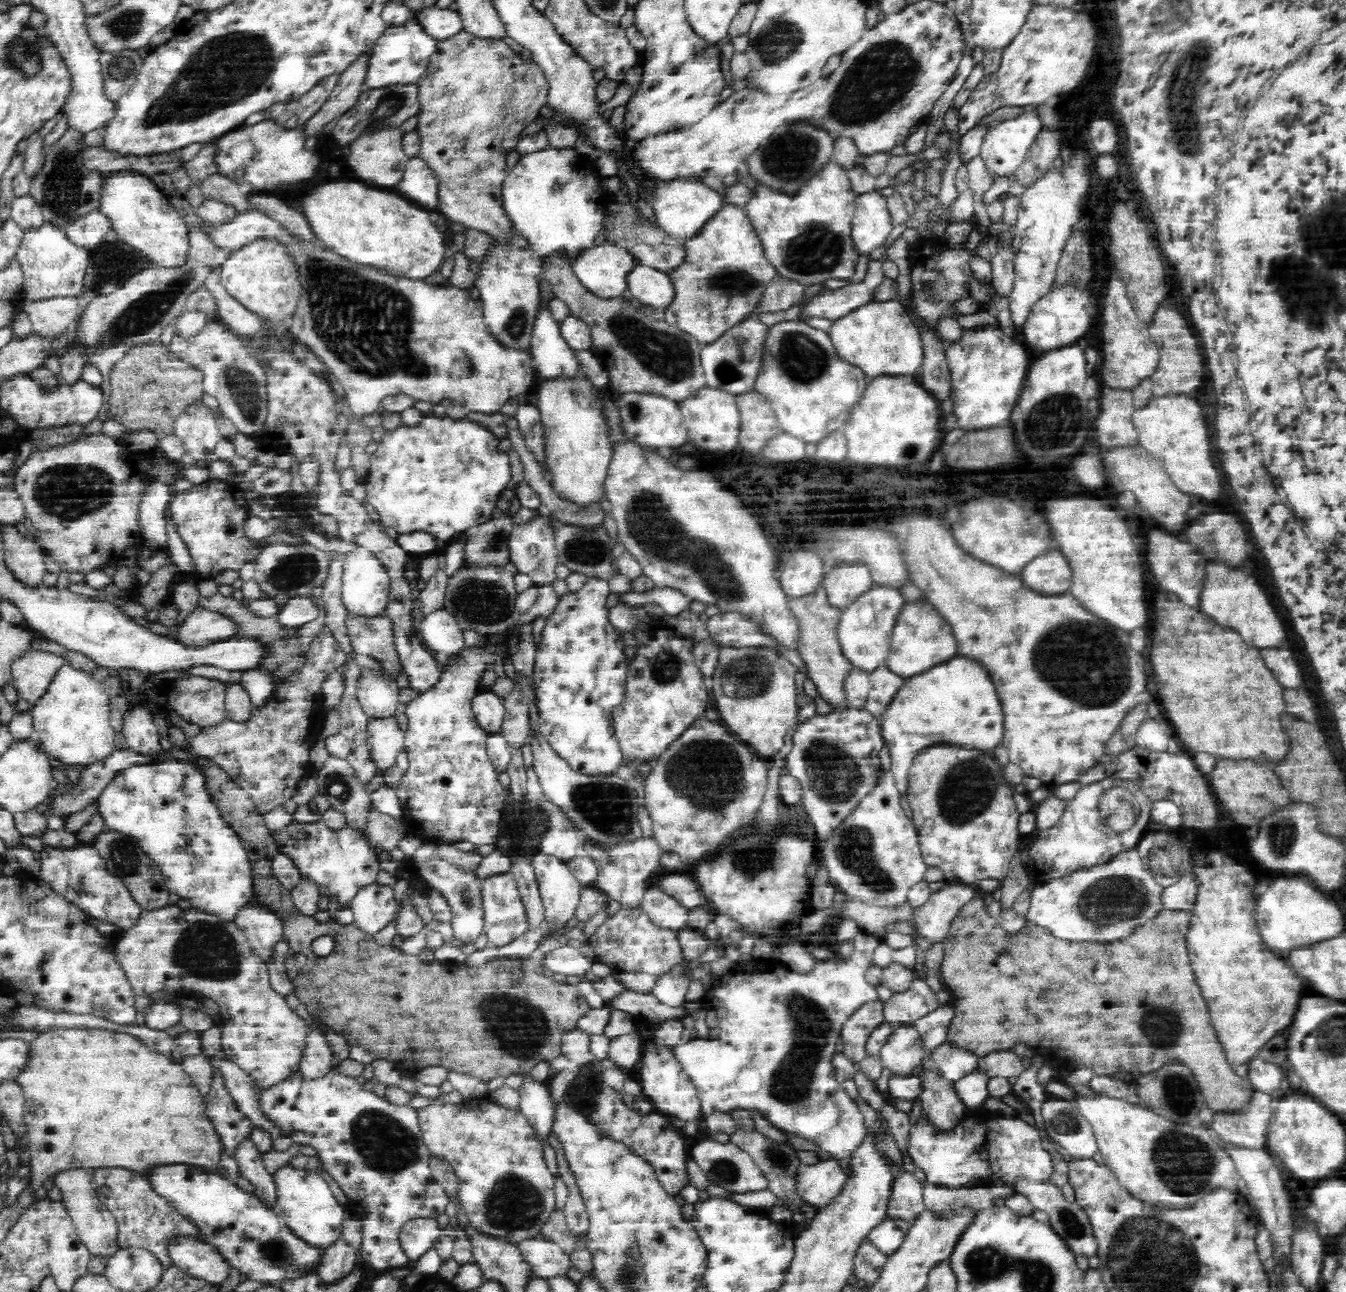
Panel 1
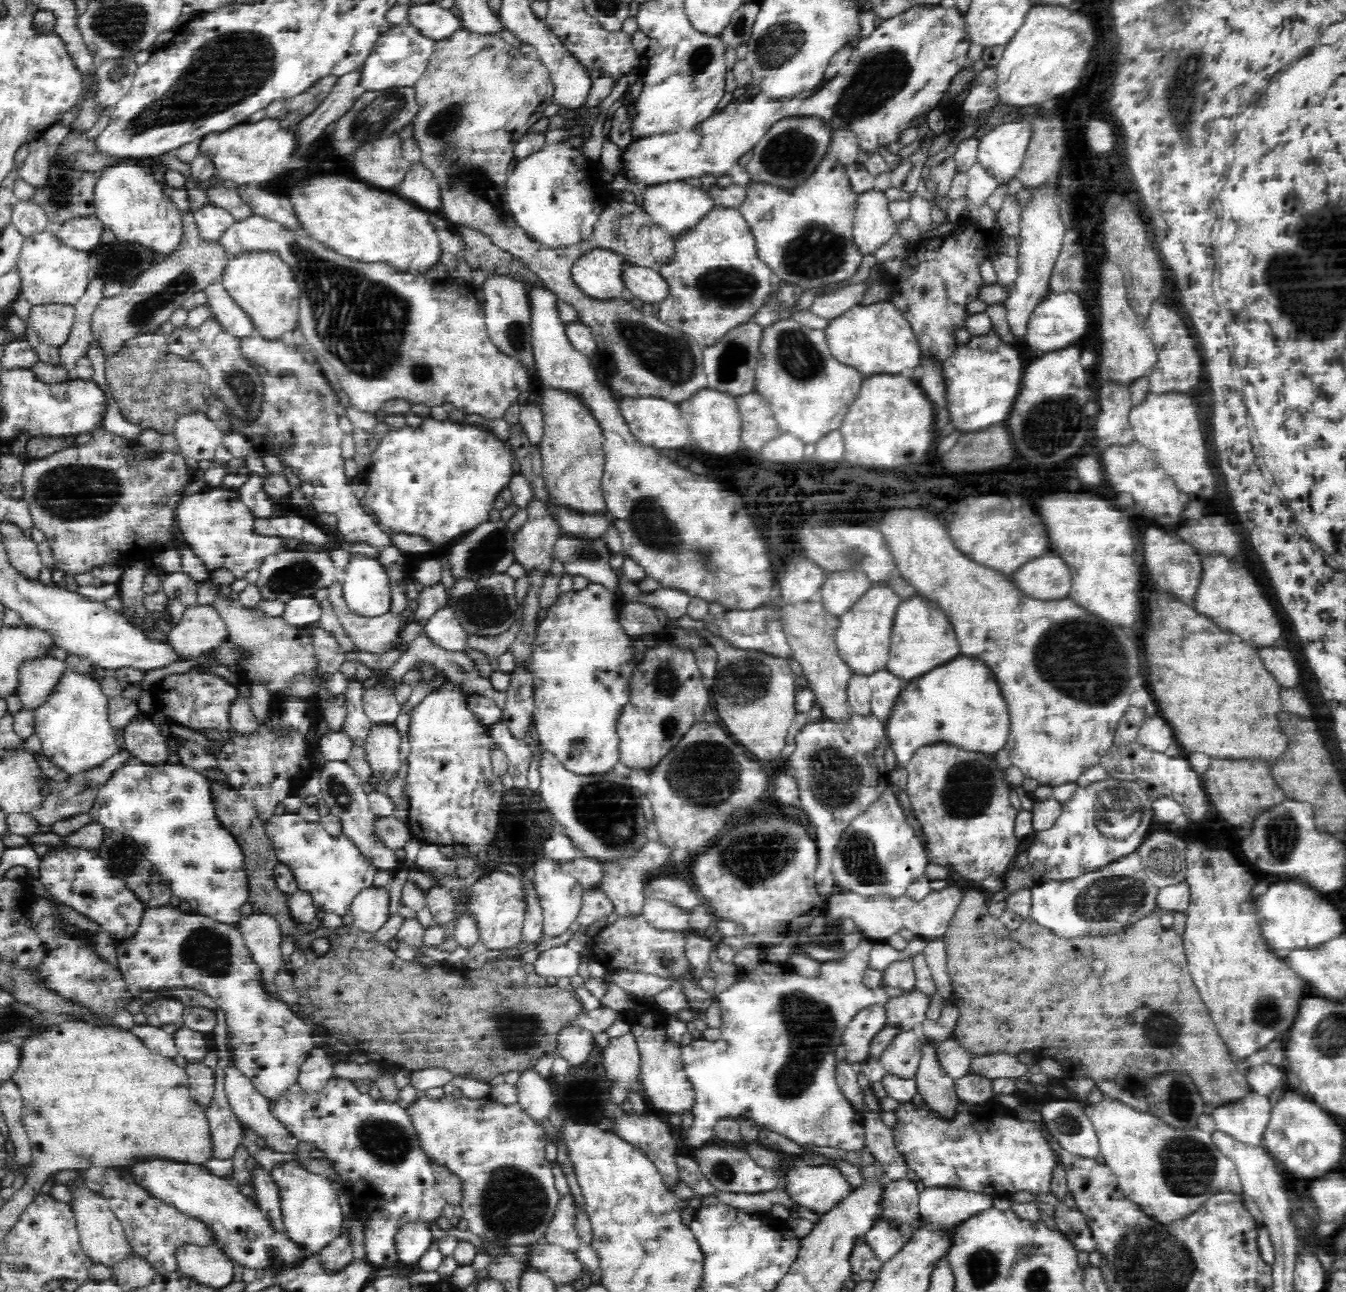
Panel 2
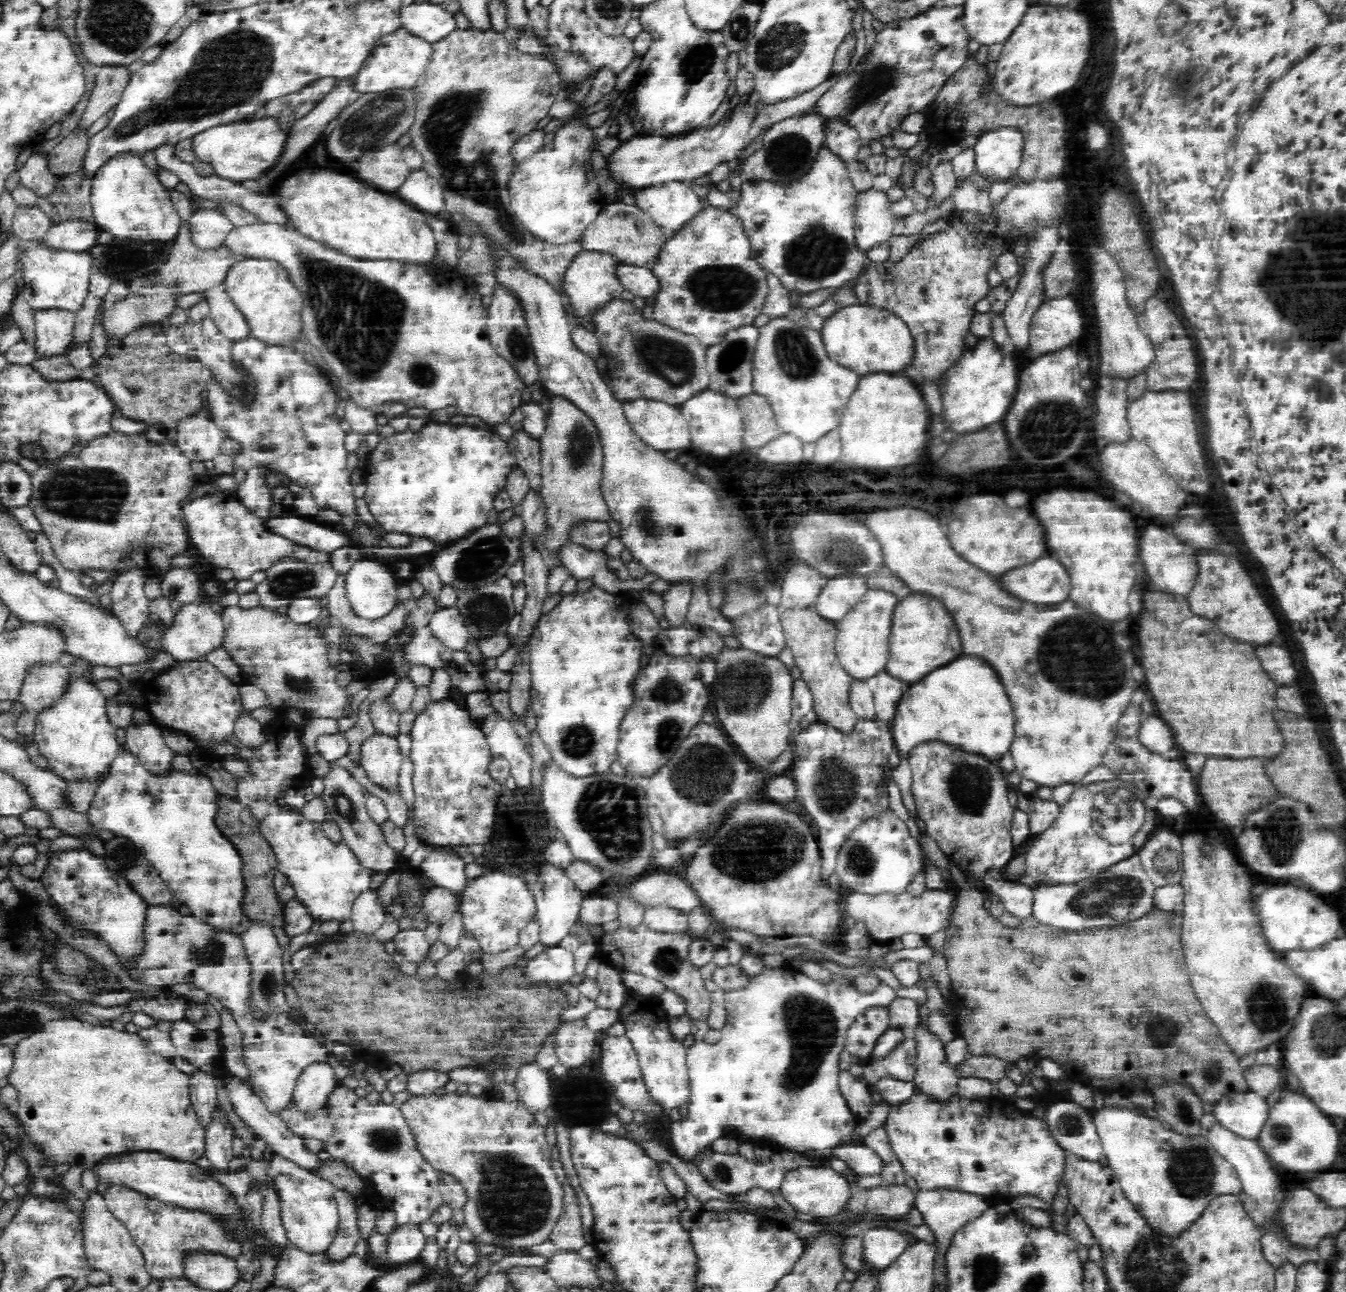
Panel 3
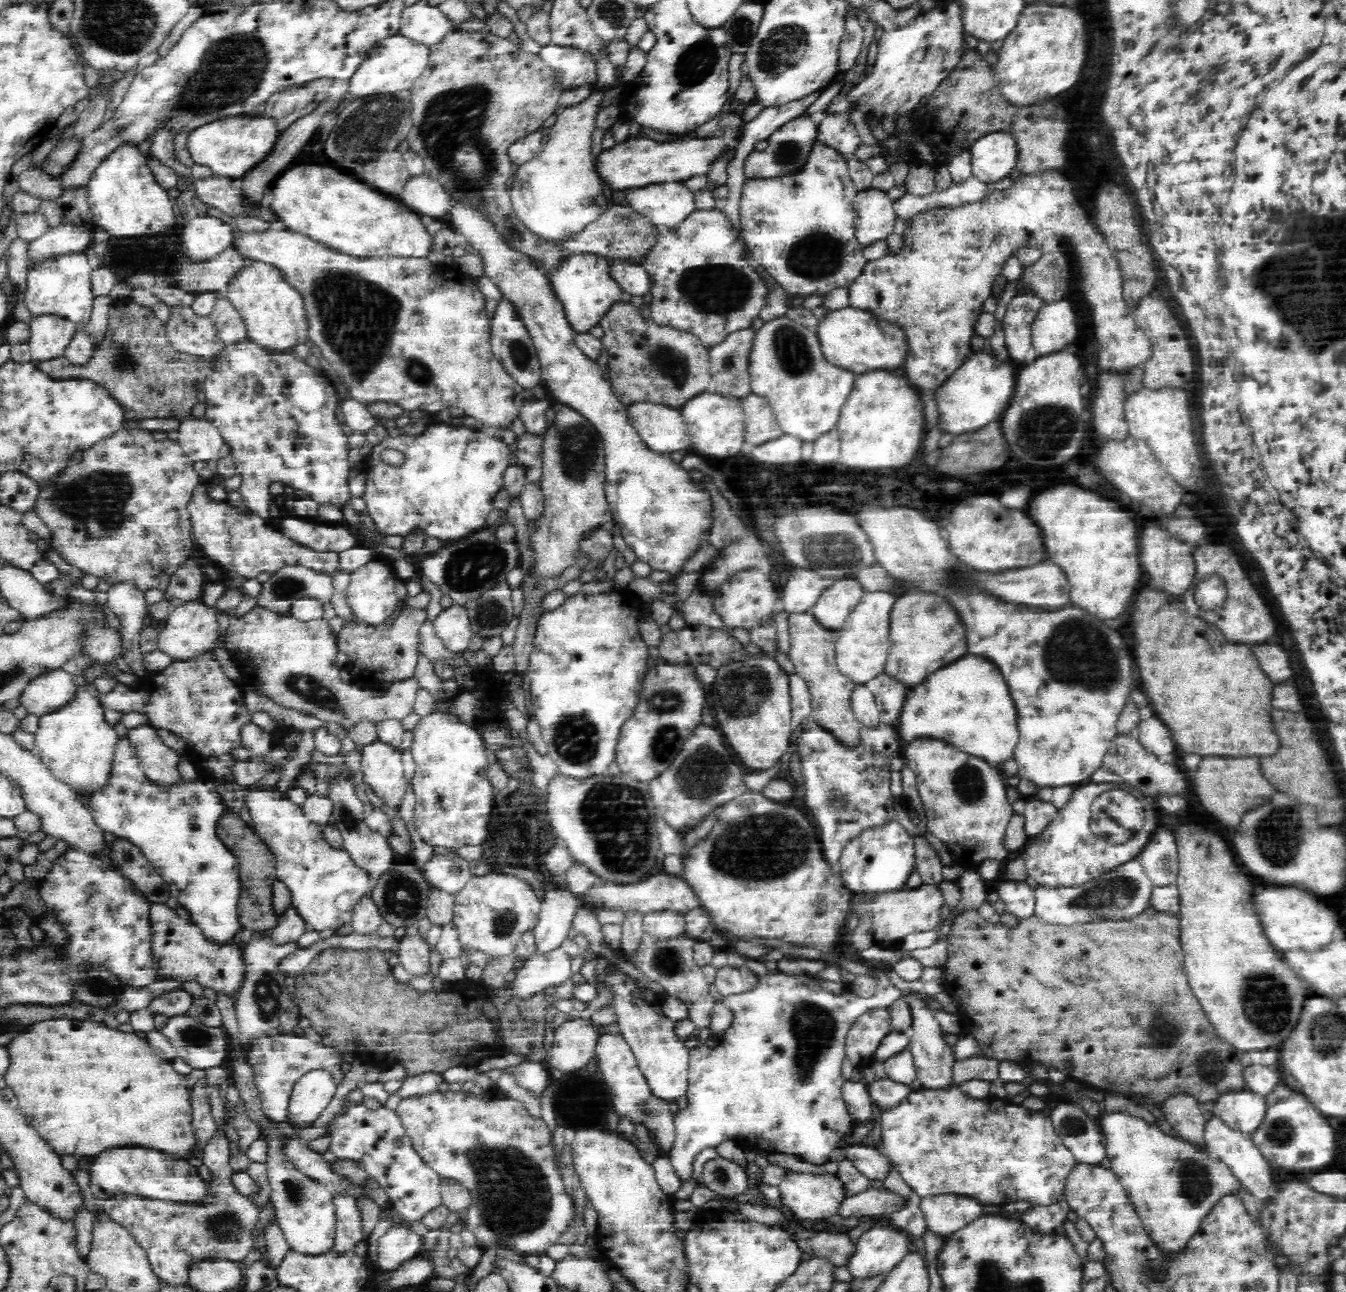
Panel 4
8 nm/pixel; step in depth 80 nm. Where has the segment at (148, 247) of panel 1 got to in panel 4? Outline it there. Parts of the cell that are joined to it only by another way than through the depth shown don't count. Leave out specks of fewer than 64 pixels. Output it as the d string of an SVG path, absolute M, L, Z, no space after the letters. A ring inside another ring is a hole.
M122 144L94 170L86 184L90 218L94 226L101 226L116 238L170 234L178 226L174 198L158 184L147 162L138 148Z

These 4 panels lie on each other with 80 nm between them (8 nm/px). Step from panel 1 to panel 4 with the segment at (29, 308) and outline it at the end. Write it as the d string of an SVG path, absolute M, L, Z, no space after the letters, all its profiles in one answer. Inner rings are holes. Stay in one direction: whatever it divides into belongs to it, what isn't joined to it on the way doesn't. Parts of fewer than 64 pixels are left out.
M58 313L35 316L27 342L32 360L45 361L62 356L77 330L78 325L74 321Z

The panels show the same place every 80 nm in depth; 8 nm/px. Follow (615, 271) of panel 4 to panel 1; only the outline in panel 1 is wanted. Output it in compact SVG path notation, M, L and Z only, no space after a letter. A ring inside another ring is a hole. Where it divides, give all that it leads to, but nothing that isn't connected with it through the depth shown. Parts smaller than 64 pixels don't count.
M637 262L626 280L632 298L642 302L643 309L666 311L674 300L672 277L657 268Z

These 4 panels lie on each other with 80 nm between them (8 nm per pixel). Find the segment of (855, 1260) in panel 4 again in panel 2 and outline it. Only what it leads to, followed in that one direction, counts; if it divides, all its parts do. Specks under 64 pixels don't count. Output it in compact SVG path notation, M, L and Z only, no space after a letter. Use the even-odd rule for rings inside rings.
M878 1221L865 1234L864 1239L874 1249L874 1253L882 1263L897 1253L905 1243L902 1234L898 1231L899 1228L893 1226L891 1221Z

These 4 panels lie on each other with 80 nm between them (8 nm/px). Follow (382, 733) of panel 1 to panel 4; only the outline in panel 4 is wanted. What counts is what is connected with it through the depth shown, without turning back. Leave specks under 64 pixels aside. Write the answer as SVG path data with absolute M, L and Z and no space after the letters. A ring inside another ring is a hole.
M374 738L365 741L361 752L361 772L366 787L382 799L384 804L400 808L406 787L404 787L402 750L396 745Z

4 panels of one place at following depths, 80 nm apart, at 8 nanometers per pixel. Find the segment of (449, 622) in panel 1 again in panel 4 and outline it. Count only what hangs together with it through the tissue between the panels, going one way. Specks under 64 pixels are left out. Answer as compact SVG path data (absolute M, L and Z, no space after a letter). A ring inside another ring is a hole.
M453 604L442 609L432 621L436 636L448 650L462 654L468 650L473 632L463 605Z

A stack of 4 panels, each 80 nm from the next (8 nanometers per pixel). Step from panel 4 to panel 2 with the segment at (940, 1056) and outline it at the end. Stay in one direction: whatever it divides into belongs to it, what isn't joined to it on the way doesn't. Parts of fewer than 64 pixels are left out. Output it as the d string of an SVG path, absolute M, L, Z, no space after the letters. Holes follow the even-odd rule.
M925 1044L923 1047L923 1059L915 1074L917 1092L922 1096L922 1103L926 1105L927 1110L931 1110L940 1121L952 1122L958 1110L958 1104L961 1100L955 1089L953 1076L948 1076L940 1062L936 1061L936 1047Z

